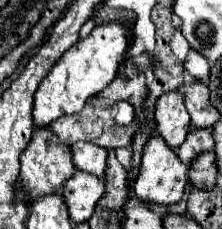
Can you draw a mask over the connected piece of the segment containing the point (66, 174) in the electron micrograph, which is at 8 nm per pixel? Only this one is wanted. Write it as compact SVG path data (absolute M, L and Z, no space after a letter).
M48 126L48 130L34 130L26 150L20 156L20 164L22 164L22 168L20 168L18 186L22 186L22 190L28 194L28 200L60 190L62 184L68 178L72 178L72 172L76 170L76 166L72 166L72 148L60 146L60 142L56 142L56 134L52 134L50 126Z

